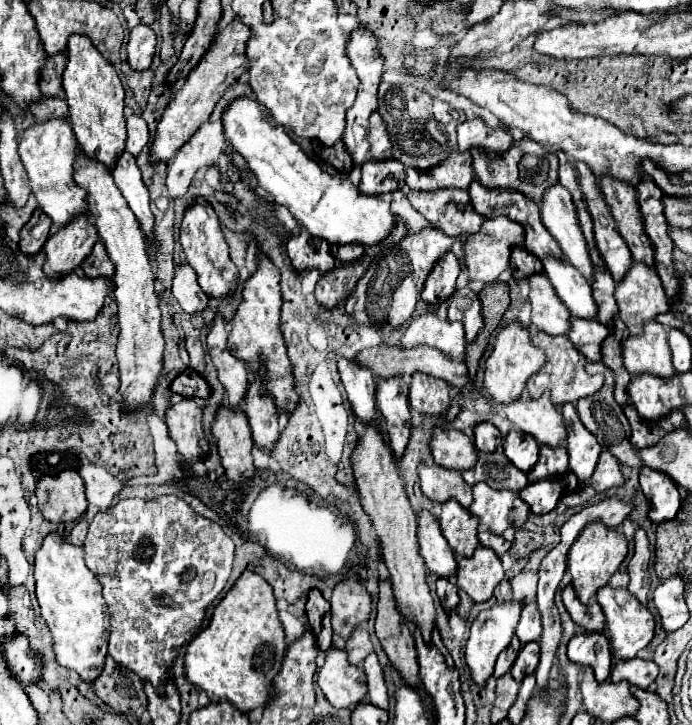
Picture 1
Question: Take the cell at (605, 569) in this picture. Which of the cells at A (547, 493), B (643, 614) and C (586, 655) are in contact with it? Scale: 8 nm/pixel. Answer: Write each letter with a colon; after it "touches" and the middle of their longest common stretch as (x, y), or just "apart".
A: apart
B: touches (599, 589)
C: apart

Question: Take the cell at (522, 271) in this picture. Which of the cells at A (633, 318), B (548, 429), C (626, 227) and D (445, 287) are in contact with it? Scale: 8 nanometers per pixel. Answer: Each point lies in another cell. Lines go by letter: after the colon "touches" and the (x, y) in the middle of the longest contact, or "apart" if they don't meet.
A: apart
B: apart
C: apart
D: apart

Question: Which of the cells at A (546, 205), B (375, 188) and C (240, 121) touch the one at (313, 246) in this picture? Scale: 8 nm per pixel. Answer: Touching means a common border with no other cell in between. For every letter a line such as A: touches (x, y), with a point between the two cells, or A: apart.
A: apart
B: apart
C: touches (315, 238)

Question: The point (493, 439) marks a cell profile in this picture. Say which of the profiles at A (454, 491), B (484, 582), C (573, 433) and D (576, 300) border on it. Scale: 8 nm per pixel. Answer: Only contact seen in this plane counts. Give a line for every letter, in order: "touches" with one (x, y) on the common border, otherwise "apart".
A: apart
B: apart
C: apart
D: apart

